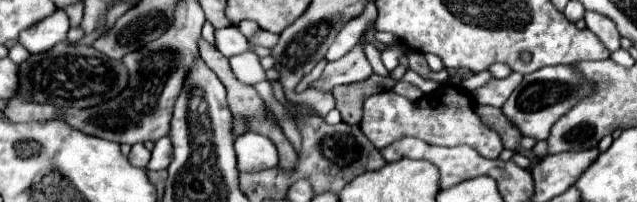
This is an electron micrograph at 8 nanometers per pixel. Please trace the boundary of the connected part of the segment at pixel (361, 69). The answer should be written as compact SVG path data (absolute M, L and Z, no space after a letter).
M373 28L365 34L365 38L361 38L361 42L349 52L345 54L343 58L335 60L335 62L329 62L323 70L323 76L311 84L311 88L317 88L321 92L331 92L335 86L339 84L351 84L351 82L361 82L361 80L367 80L373 70L371 70L371 64L367 62L365 54L363 54L363 44L372 43L381 52L387 48L386 44L378 42L373 38Z

